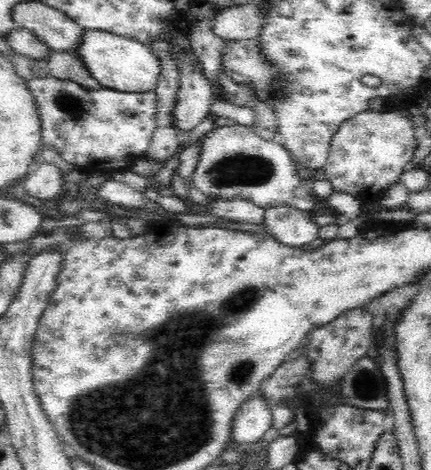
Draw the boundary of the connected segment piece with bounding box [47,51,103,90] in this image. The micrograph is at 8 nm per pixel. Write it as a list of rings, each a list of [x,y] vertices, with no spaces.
[[[54,51],[47,58],[51,75],[60,80],[71,80],[86,90],[102,89],[103,86],[89,74],[79,58],[72,52]]]

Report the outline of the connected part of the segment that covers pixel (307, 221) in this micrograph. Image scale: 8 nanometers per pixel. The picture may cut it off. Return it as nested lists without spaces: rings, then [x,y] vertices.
[[[281,206],[265,210],[263,224],[280,244],[300,248],[319,237],[320,226],[311,217],[310,211]]]

